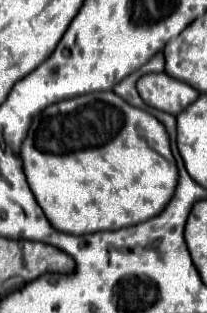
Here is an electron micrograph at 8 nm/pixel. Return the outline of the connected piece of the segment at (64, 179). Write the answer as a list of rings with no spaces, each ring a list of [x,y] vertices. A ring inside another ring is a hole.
[[[113,91],[87,93],[45,107],[39,119],[33,119],[19,155],[27,183],[51,227],[71,235],[115,231],[143,223],[163,211],[177,187],[177,165],[163,123],[151,113],[129,105]]]

